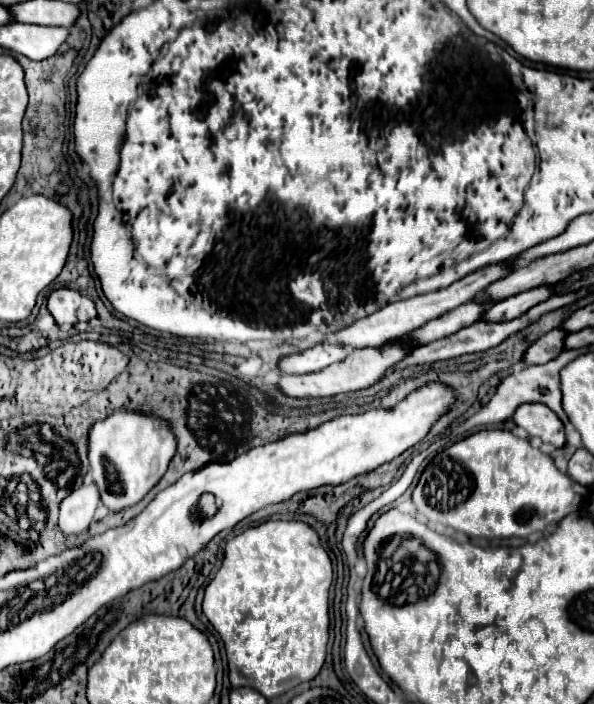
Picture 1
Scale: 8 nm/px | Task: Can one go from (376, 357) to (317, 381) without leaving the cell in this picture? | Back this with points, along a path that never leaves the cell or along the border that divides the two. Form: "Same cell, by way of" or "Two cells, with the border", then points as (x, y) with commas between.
Same cell, by way of (347, 373)

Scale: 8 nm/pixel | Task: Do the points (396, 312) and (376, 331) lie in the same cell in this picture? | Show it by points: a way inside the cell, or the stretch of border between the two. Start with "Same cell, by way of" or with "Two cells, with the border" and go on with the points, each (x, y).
Same cell, by way of (389, 323)

